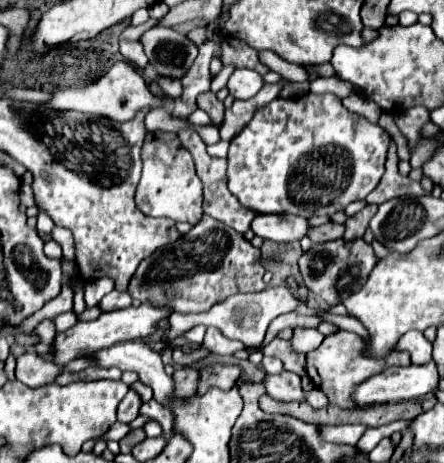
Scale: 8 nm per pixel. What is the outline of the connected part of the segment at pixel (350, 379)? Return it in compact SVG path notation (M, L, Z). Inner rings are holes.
M335 331L331 335L327 335L323 339L323 343L315 349L307 353L307 375L311 377L313 385L319 387L333 405L339 407L353 407L351 403L351 393L353 387L361 381L365 381L367 377L391 367L391 365L409 365L409 353L407 351L393 351L391 355L387 355L385 359L373 359L367 357L363 351L363 339L357 333L351 331Z

